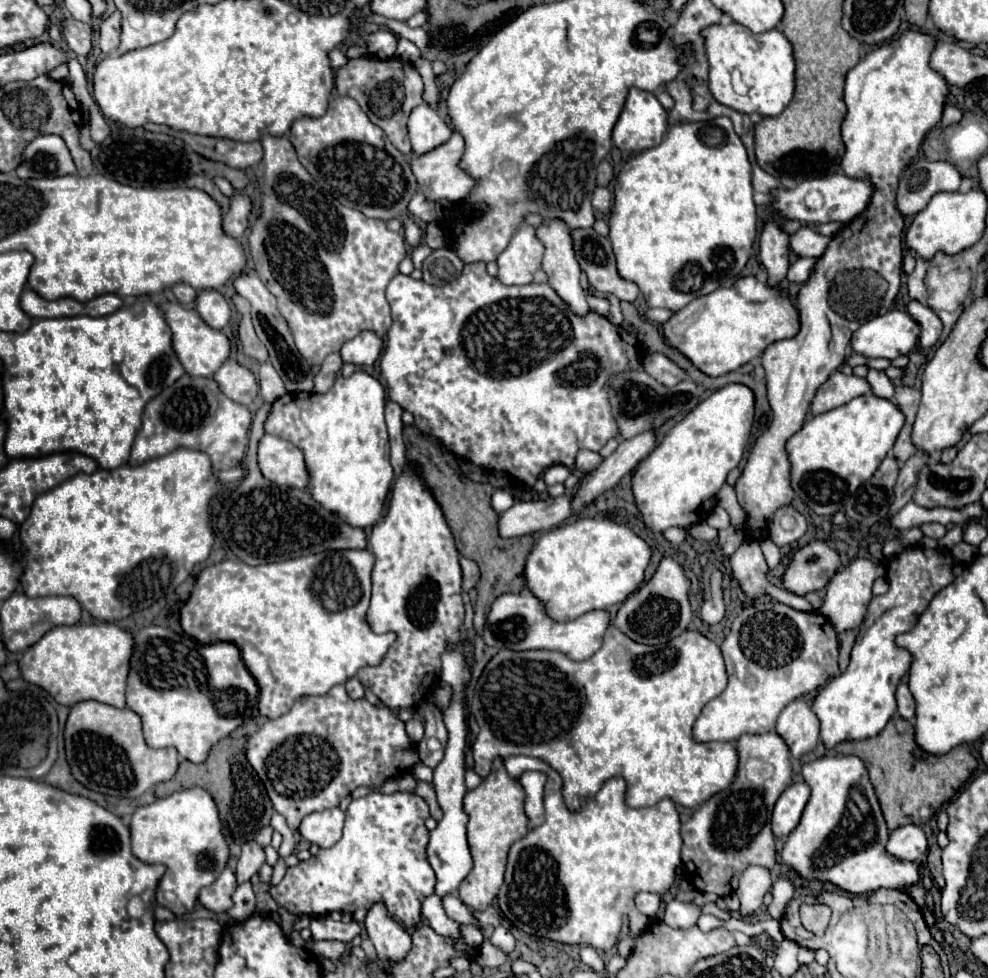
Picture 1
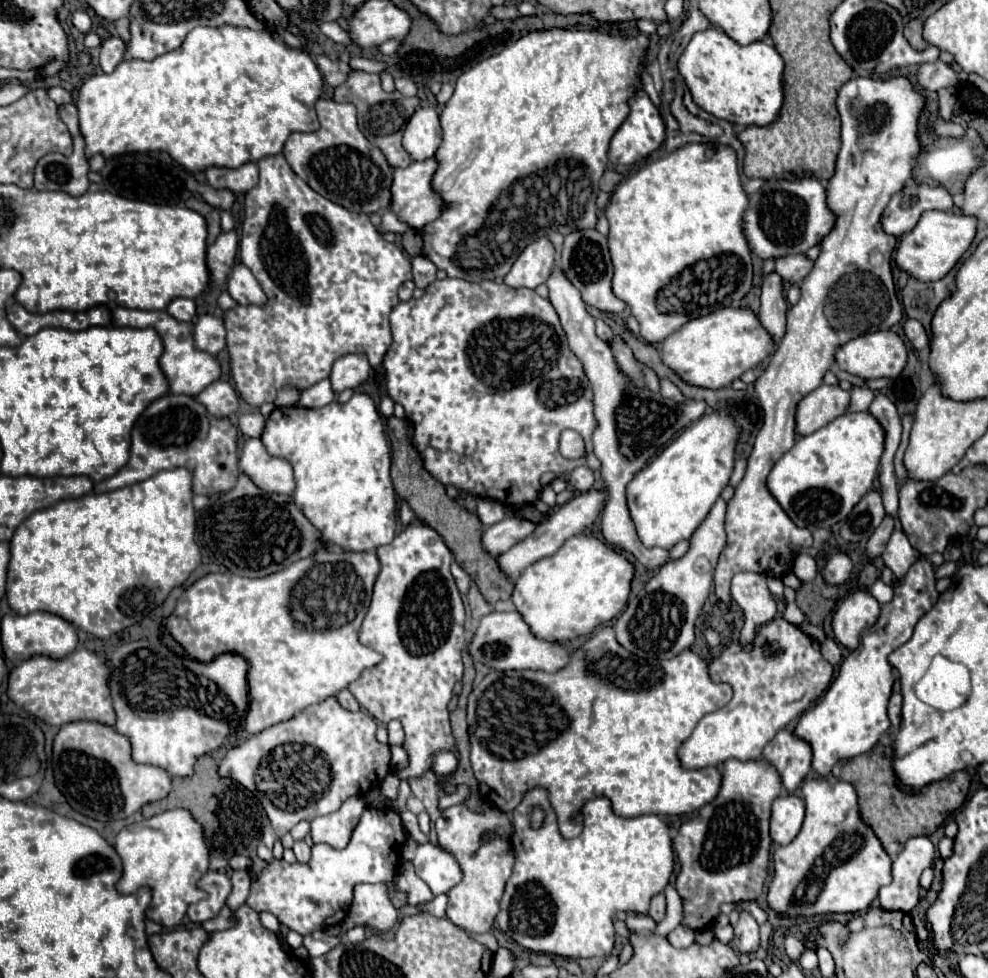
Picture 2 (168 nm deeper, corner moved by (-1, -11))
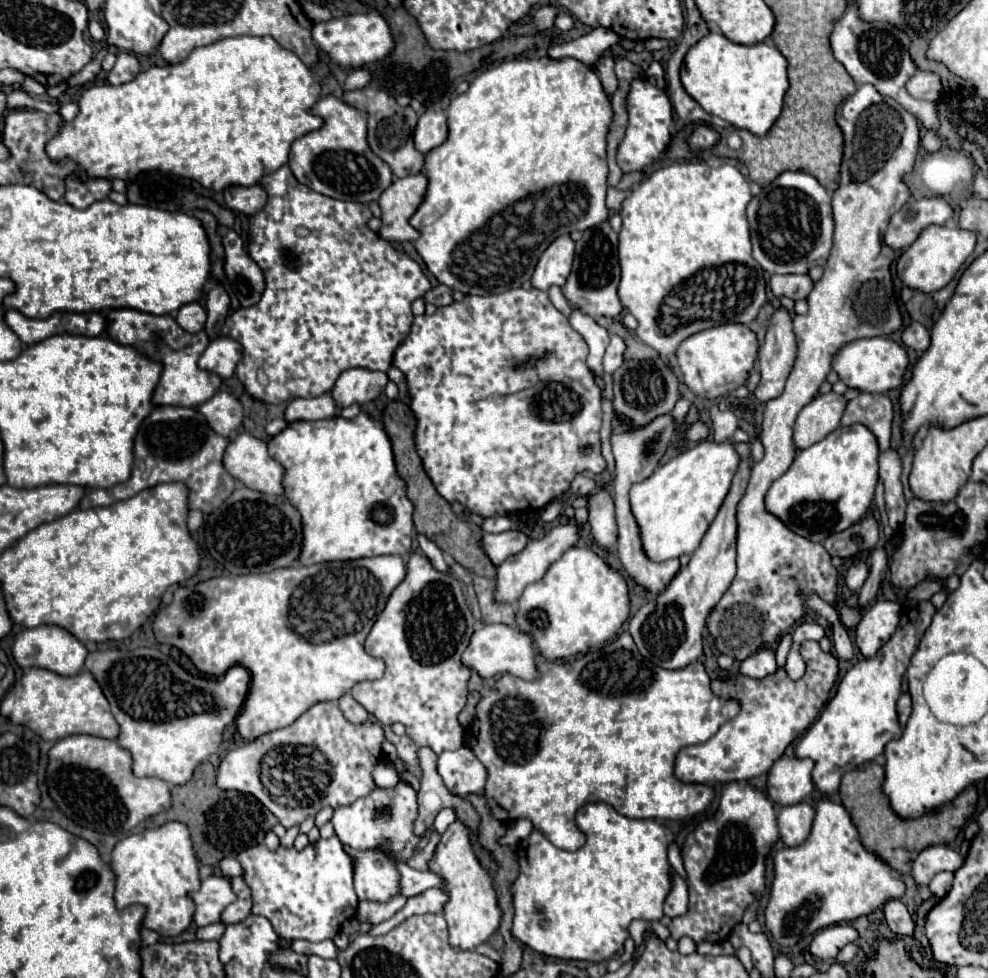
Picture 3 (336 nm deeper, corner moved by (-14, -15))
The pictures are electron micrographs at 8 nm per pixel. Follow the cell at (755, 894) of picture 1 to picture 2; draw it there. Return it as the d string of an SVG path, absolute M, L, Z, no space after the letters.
M741 913L735 925L735 939L733 945L739 953L755 953L759 949L759 925L749 913Z

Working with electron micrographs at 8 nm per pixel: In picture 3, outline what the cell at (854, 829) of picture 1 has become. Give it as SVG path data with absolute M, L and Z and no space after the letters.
M824 797L816 807L816 817L814 817L810 837L798 847L780 849L774 857L774 883L772 883L768 907L764 913L766 927L778 945L794 947L798 943L798 937L810 935L818 929L824 929L836 923L854 921L862 915L870 915L872 911L880 909L886 901L902 897L904 891L906 891L906 885L900 877L894 875L892 867L862 845L860 833L850 813L846 811L846 807L838 801Z

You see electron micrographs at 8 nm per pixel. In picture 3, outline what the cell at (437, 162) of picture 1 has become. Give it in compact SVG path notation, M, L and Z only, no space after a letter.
M424 173L396 179L380 197L382 229L380 237L386 241L414 241L418 229L410 227L410 217L422 205L428 189L428 177Z

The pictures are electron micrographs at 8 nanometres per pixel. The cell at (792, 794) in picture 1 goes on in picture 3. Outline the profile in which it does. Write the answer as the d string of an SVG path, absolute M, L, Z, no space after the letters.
M804 801L780 809L778 829L780 829L780 839L784 841L786 847L802 845L808 839L814 815L816 815L814 807Z

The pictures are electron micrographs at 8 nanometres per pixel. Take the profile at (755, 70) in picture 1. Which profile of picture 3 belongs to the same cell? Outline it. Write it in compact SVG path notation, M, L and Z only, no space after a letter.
M710 33L686 53L680 79L688 95L710 115L756 135L766 135L782 113L788 91L786 67L788 61L772 43L764 41L748 47L732 43L722 33Z

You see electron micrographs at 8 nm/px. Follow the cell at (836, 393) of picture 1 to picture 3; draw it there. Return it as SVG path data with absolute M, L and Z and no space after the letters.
M834 391L824 393L810 401L796 419L794 425L794 443L798 449L806 449L818 441L822 441L828 433L832 433L842 419L842 411L846 409L844 395Z

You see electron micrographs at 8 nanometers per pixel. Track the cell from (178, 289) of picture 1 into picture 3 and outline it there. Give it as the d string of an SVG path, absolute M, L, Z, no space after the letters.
M188 303L178 311L176 321L184 331L190 331L190 333L202 331L206 323L206 311L200 303Z

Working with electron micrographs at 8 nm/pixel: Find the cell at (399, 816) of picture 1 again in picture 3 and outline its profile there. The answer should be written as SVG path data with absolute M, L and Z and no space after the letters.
M338 837L320 839L302 851L284 849L268 851L256 845L236 857L244 867L244 881L252 889L252 913L268 917L274 931L284 939L324 941L334 939L342 923L352 919L358 909L354 891L354 859L344 851Z

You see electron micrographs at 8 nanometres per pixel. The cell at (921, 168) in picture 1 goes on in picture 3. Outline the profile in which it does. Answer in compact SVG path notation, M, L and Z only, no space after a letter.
M944 197L910 199L898 213L892 215L884 233L884 243L896 251L910 247L928 225L944 225L954 217L954 209Z

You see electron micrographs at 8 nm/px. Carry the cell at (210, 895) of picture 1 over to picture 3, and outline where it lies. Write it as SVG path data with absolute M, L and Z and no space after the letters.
M210 875L208 879L202 881L200 889L190 897L196 903L194 923L198 927L218 923L226 905L230 905L236 899L230 879L224 875Z

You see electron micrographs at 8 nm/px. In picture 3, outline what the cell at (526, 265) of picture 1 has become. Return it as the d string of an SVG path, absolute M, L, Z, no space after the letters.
M560 235L540 255L532 275L532 287L542 291L548 291L552 285L562 287L570 275L572 259L574 259L574 241L570 239L570 235Z

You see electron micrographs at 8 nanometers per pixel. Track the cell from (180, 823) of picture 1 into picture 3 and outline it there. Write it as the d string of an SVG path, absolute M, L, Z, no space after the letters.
M170 821L156 829L146 829L124 837L112 851L110 867L116 873L116 907L140 903L148 909L144 927L156 931L162 937L176 937L194 919L194 901L190 893L200 887L198 857L190 839L190 831L180 821Z

